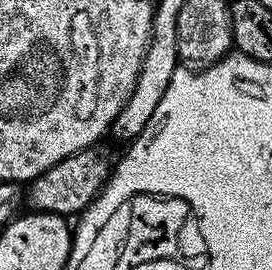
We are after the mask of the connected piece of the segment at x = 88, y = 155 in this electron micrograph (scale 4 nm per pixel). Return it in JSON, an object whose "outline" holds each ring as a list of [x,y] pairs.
{"outline":[[[101,146],[84,148],[71,154],[71,158],[63,158],[63,162],[51,166],[51,170],[43,170],[43,174],[34,178],[24,189],[24,203],[34,212],[46,212],[66,218],[76,217],[88,208],[92,200],[96,200],[109,180],[110,171],[111,159],[109,160]]]}

